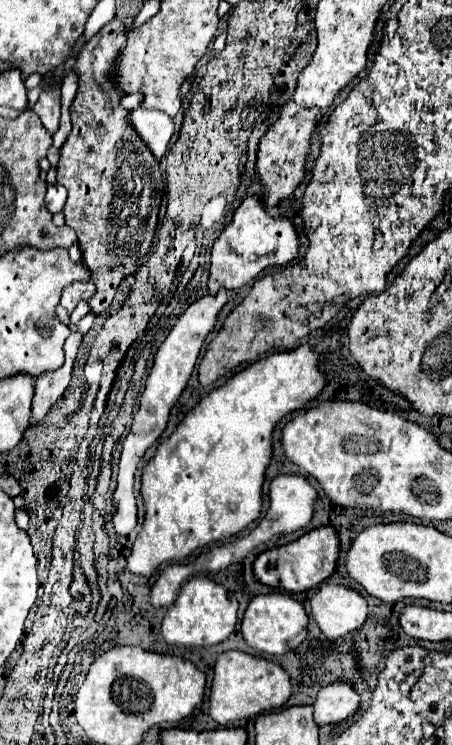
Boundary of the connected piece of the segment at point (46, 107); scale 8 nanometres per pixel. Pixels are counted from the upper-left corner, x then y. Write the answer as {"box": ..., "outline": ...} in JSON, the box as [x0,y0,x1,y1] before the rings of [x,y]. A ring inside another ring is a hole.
{"box":[33,86,61,134],"outline":[[[53,86],[49,90],[43,90],[39,100],[33,106],[33,112],[39,114],[43,126],[51,134],[55,134],[55,130],[59,126],[59,106],[61,106],[61,92],[59,92],[57,86]]]}

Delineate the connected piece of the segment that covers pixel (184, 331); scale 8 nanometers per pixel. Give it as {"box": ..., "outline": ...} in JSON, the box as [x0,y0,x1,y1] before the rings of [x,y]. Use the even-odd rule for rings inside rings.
{"box":[113,290,229,534],"outline":[[[219,290],[217,296],[203,296],[199,300],[195,300],[177,320],[177,324],[171,328],[171,332],[167,334],[167,338],[163,340],[163,344],[159,346],[159,350],[155,352],[155,360],[153,360],[153,368],[147,376],[145,382],[145,390],[139,402],[139,410],[133,416],[133,424],[131,424],[131,432],[127,434],[125,442],[123,442],[123,452],[121,452],[121,460],[119,460],[119,474],[117,474],[117,488],[113,492],[113,528],[117,534],[131,534],[137,526],[137,504],[135,504],[135,496],[133,496],[133,482],[135,482],[135,470],[137,464],[141,462],[145,450],[163,434],[167,420],[169,420],[169,412],[175,406],[177,398],[181,396],[181,392],[185,390],[197,356],[201,352],[203,340],[207,338],[207,334],[213,330],[217,314],[221,312],[221,308],[225,306],[225,302],[229,300],[227,290]]]}

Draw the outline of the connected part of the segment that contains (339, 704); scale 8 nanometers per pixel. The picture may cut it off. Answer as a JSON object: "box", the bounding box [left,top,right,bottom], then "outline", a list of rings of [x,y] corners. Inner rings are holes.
{"box":[313,684,359,726],"outline":[[[329,684],[319,690],[313,704],[313,716],[319,726],[337,724],[353,716],[359,708],[359,696],[349,684]]]}

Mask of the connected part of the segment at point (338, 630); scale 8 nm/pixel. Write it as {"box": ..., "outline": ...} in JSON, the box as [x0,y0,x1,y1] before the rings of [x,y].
{"box":[309,584,367,638],"outline":[[[323,584],[309,600],[311,616],[327,638],[345,636],[357,630],[367,618],[367,602],[351,588]]]}

